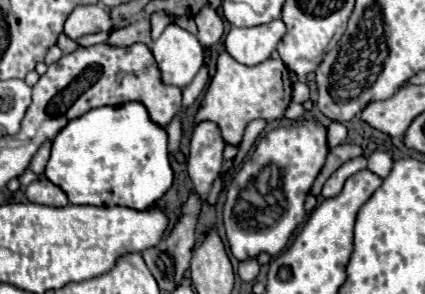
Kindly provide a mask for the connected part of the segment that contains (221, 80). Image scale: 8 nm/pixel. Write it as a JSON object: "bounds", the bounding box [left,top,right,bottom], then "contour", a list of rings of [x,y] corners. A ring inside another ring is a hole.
{"bounds":[194,53,292,145],"contour":[[[222,53],[218,57],[216,75],[210,81],[210,87],[200,103],[200,109],[196,113],[194,123],[200,125],[204,121],[212,121],[220,127],[224,143],[238,145],[242,141],[244,129],[254,119],[282,119],[284,109],[288,107],[292,99],[292,81],[290,71],[280,59],[266,59],[260,65],[246,67],[232,59],[228,53]]]}

